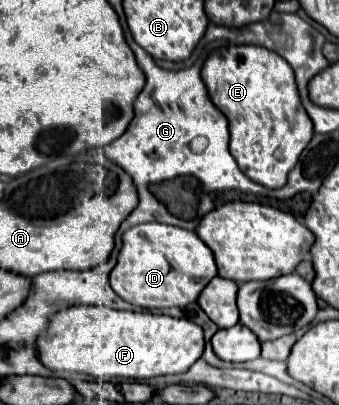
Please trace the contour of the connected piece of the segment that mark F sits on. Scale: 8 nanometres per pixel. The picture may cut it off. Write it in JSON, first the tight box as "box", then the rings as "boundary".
{"box":[35,306,205,382],"boundary":[[[71,306],[57,312],[47,330],[37,338],[35,348],[37,356],[49,370],[67,370],[67,372],[83,372],[95,376],[103,382],[111,378],[133,378],[133,380],[149,380],[153,376],[163,374],[181,374],[187,372],[189,366],[201,356],[205,346],[203,330],[185,318],[171,318],[163,314],[151,312],[123,312],[111,310],[107,306]]]}

